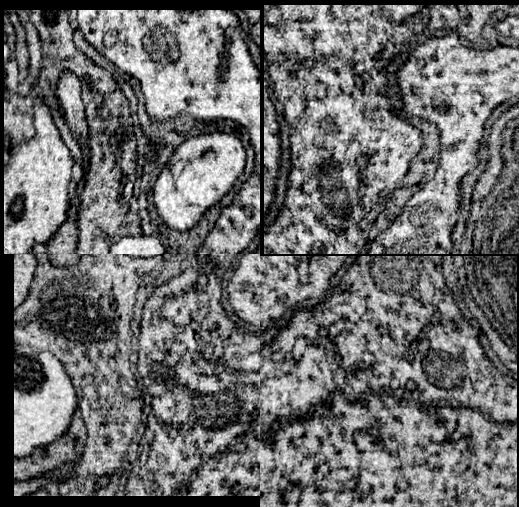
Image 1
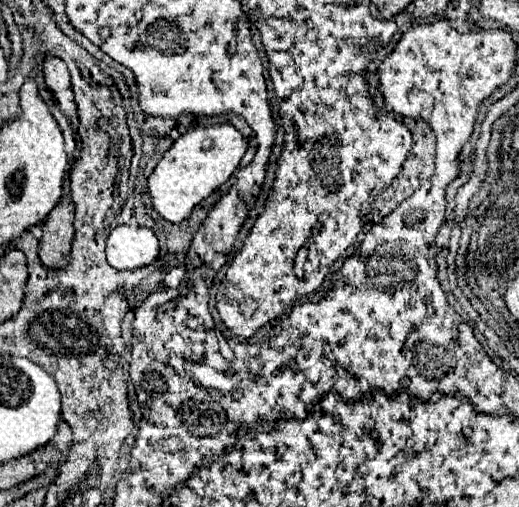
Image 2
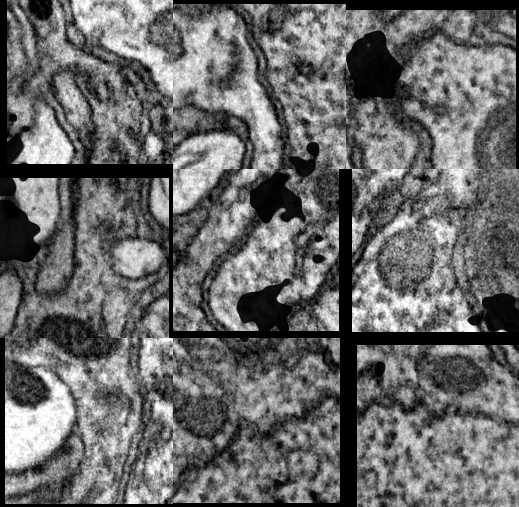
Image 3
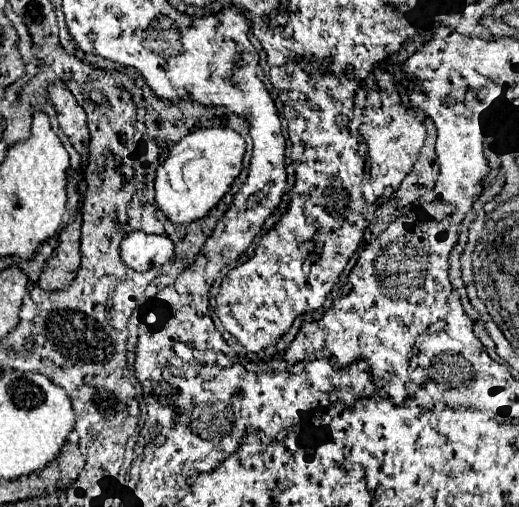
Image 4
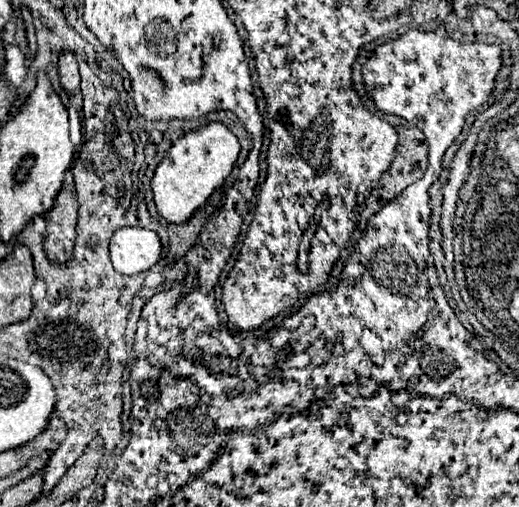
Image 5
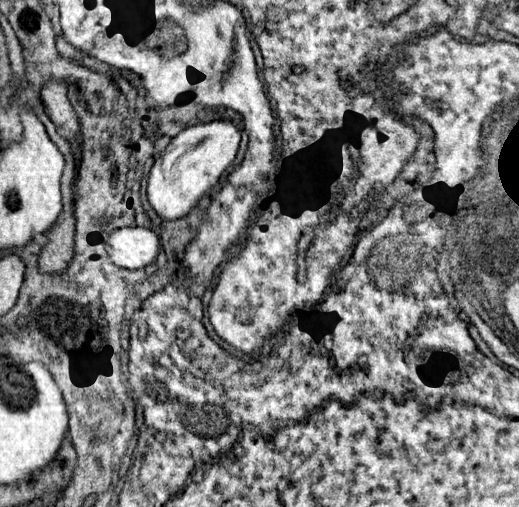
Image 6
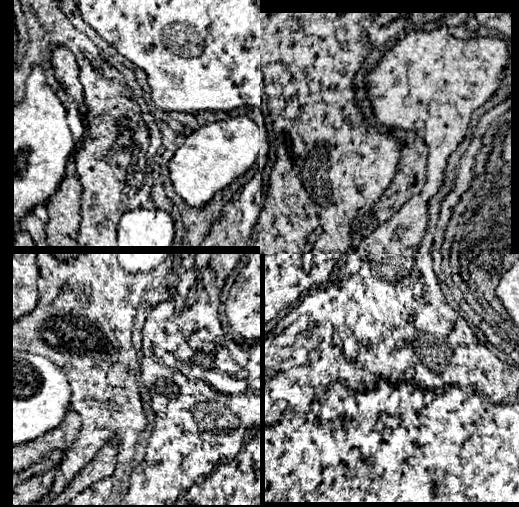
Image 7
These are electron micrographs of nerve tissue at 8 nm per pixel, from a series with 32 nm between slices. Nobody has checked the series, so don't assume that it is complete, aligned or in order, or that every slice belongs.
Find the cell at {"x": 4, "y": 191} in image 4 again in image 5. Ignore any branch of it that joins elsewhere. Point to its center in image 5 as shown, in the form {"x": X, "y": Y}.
{"x": 36, "y": 148}

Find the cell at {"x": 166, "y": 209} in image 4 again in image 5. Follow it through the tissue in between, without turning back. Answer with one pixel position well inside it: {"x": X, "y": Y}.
{"x": 198, "y": 163}

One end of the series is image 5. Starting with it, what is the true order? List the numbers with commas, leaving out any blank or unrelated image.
5, 7, 2, 1, 6, 3, 4

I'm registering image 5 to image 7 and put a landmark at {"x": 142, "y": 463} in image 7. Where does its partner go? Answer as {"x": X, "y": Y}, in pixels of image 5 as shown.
{"x": 116, "y": 475}

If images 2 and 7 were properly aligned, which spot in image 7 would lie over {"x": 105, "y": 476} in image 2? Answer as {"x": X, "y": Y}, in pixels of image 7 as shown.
{"x": 119, "y": 467}

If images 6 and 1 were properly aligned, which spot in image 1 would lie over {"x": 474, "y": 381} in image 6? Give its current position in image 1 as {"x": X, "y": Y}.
{"x": 476, "y": 387}

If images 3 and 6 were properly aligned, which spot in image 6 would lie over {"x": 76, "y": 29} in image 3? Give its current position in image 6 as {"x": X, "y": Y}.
{"x": 65, "y": 43}

